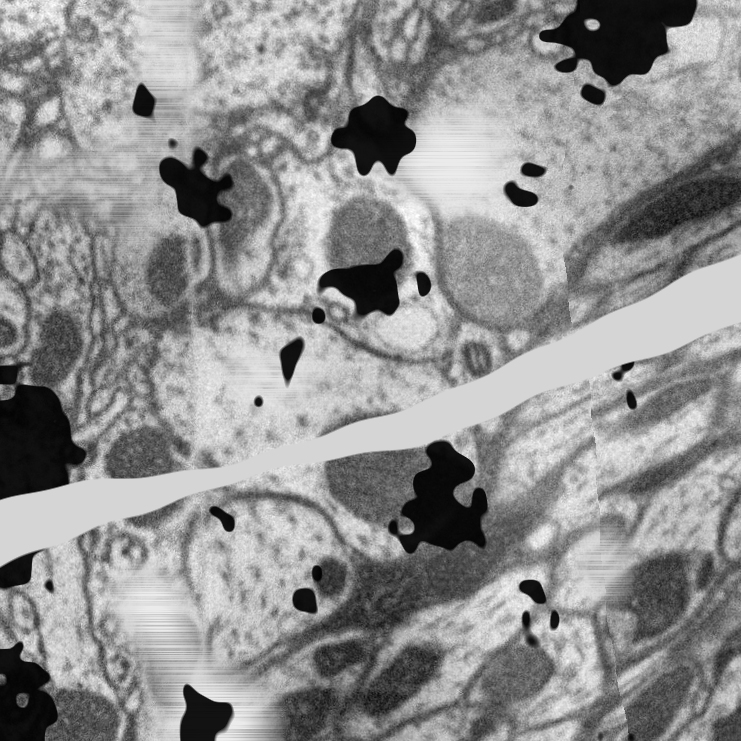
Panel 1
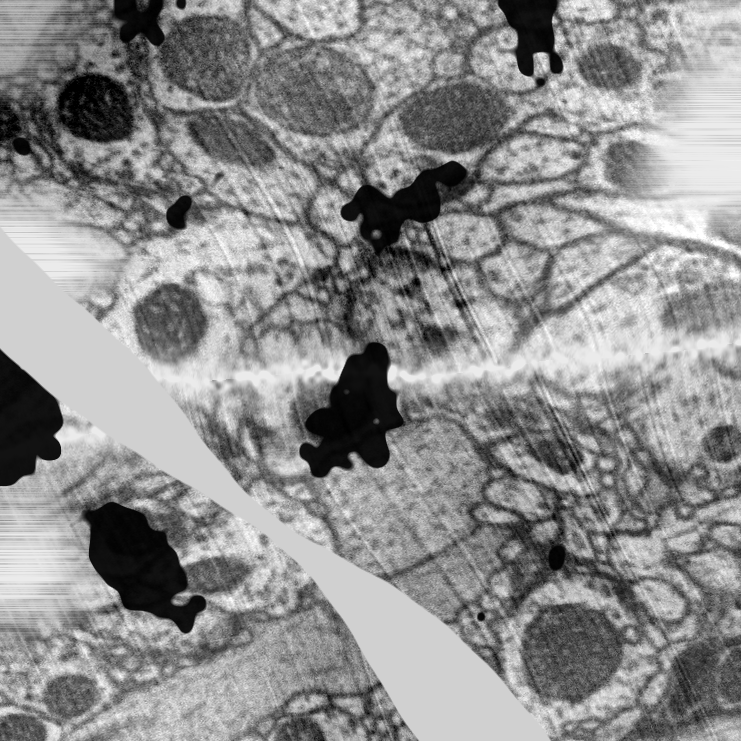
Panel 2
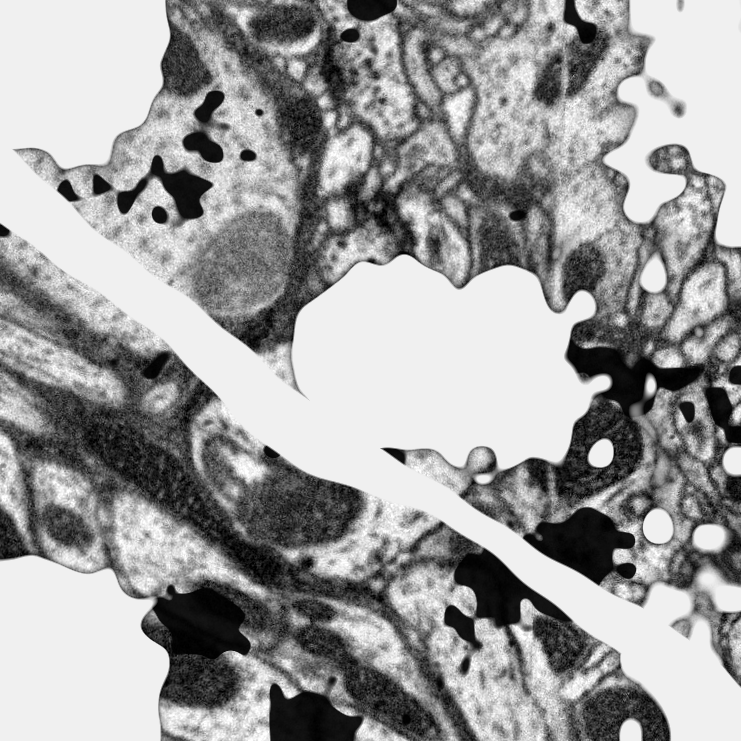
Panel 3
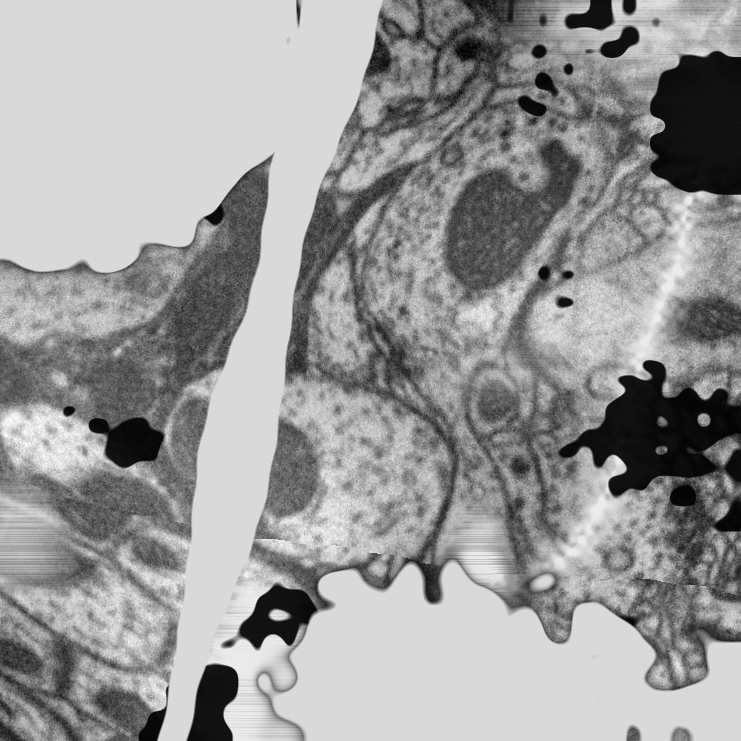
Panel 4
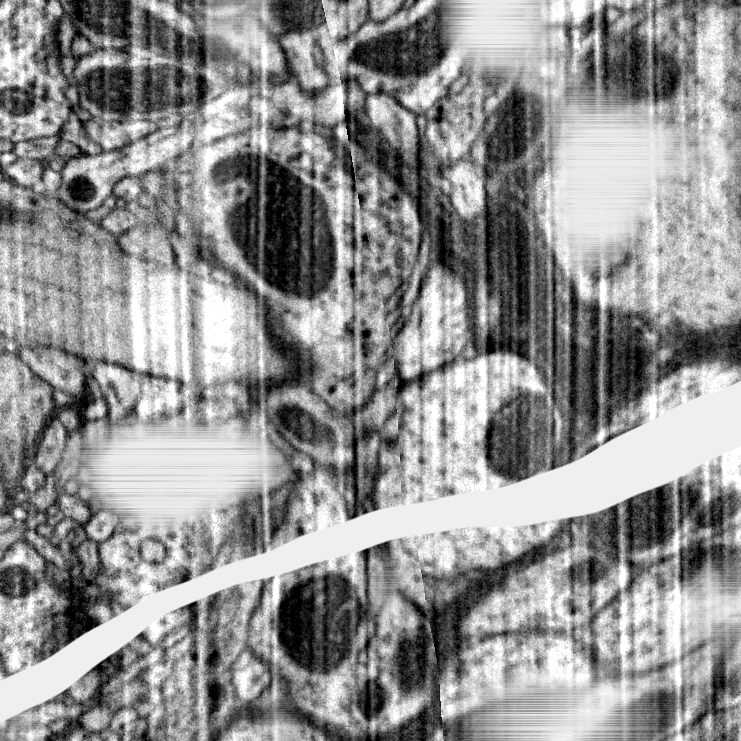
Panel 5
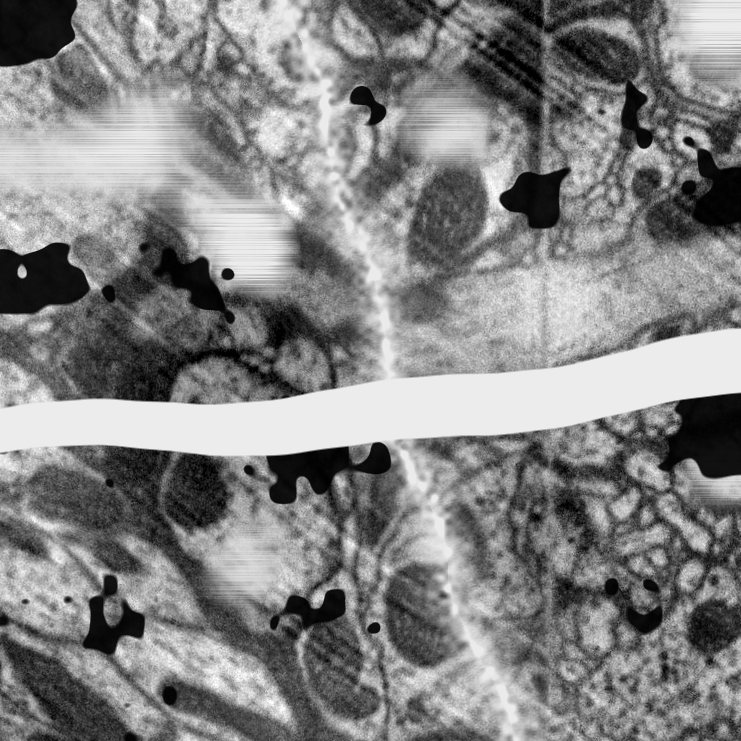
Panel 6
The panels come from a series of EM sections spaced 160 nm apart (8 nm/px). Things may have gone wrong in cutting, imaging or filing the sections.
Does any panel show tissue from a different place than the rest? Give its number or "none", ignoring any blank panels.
2

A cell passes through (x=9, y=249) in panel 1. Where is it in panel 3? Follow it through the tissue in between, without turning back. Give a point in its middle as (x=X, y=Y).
(x=703, y=297)

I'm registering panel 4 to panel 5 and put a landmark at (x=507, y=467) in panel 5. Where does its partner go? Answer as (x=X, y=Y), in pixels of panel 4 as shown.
(x=280, y=504)

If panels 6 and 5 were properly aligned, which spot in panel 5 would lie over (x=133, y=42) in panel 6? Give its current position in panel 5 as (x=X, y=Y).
(x=590, y=23)

